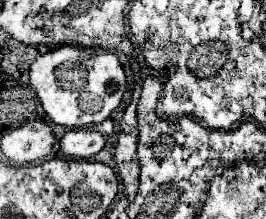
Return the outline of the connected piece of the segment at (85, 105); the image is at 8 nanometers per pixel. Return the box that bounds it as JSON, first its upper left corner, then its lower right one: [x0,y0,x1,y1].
[30,45,126,127]

